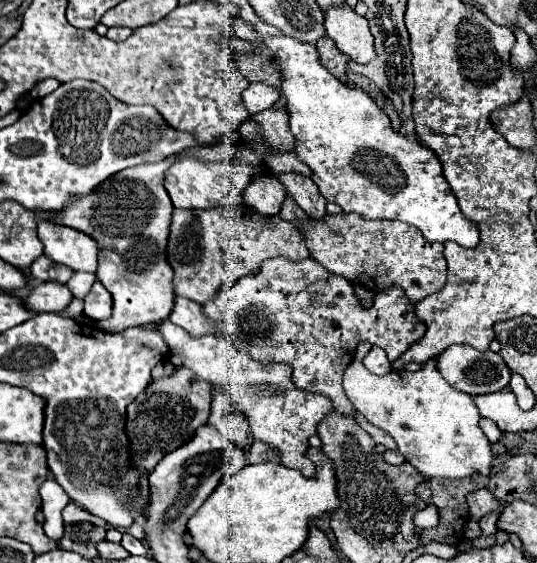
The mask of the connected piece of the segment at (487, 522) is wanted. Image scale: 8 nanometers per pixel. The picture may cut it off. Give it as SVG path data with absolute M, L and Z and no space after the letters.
M501 510L491 512L491 514L485 514L485 516L479 520L479 526L483 528L483 534L485 534L485 536L491 536L491 534L497 532L497 518L499 518L499 512L501 512Z

